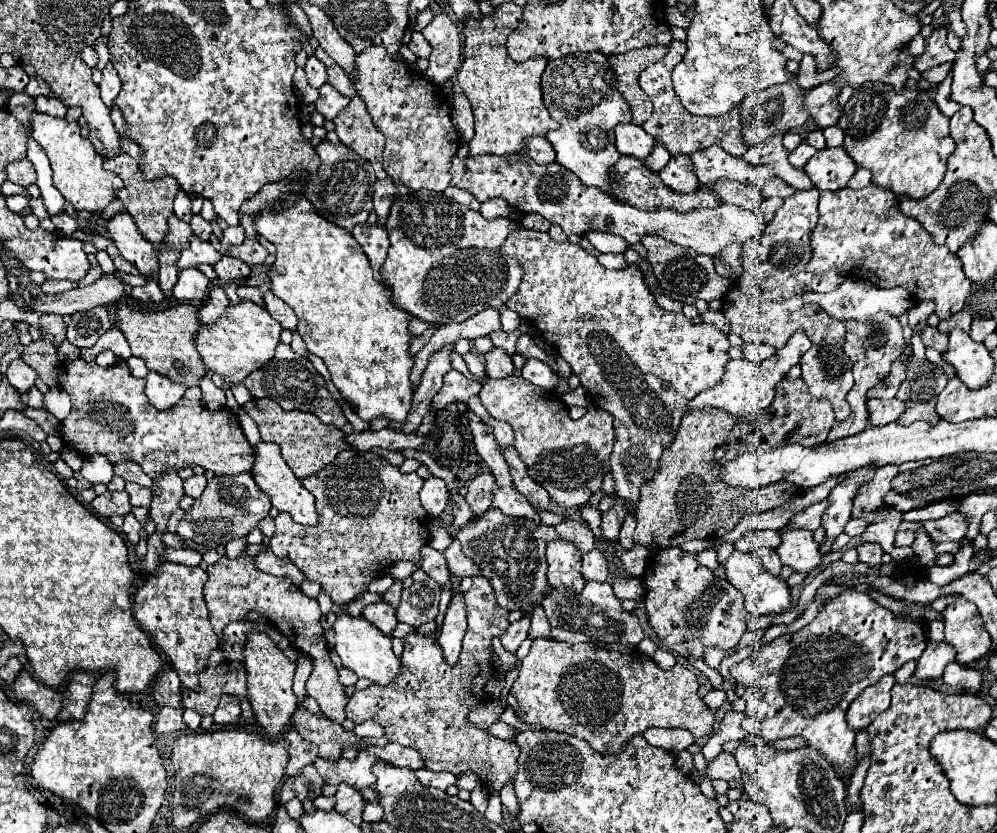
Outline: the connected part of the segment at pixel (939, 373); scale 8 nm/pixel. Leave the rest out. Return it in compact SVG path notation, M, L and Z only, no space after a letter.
M911 356L907 362L907 378L899 386L899 400L905 402L905 412L899 416L897 424L909 426L919 420L937 424L939 416L935 404L947 382L949 378L941 366Z

